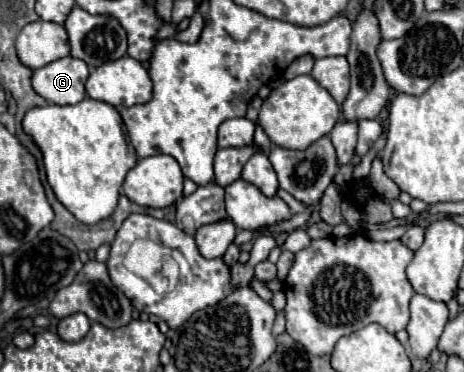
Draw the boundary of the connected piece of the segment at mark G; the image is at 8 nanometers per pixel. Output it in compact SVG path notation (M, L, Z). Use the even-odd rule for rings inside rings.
M66 56L34 70L32 88L52 104L78 104L86 96L86 80L86 62Z

